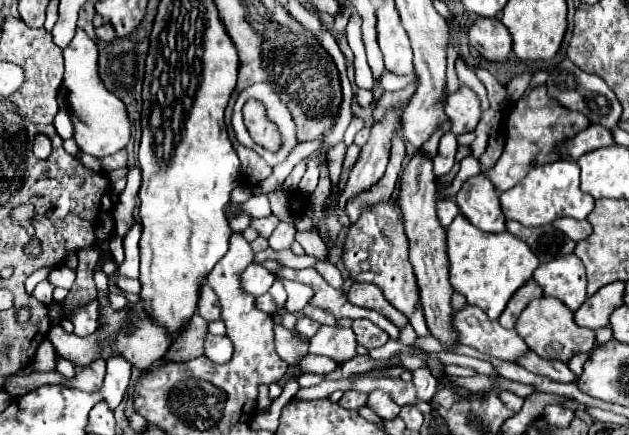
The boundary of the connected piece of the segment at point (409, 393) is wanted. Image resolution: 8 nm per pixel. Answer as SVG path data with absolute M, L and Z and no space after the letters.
M366 377L366 379L358 379L354 383L348 385L334 385L334 391L348 391L348 389L356 389L360 393L370 393L374 389L380 389L384 393L388 393L392 397L392 401L396 401L400 407L404 405L412 405L418 411L422 411L424 415L430 413L430 405L422 403L416 397L416 387L414 383L406 383L400 377Z

